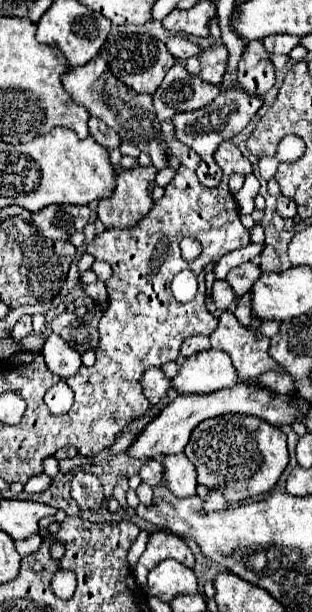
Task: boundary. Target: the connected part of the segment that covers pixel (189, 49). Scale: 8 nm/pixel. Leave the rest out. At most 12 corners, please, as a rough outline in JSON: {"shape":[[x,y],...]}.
{"shape":[[184,36],[168,38],[168,52],[176,60],[186,60],[200,52]]}

